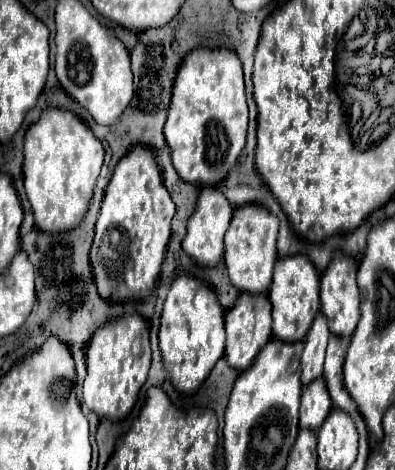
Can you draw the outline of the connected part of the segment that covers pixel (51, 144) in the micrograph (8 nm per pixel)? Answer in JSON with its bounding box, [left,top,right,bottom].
[24,108,104,232]

